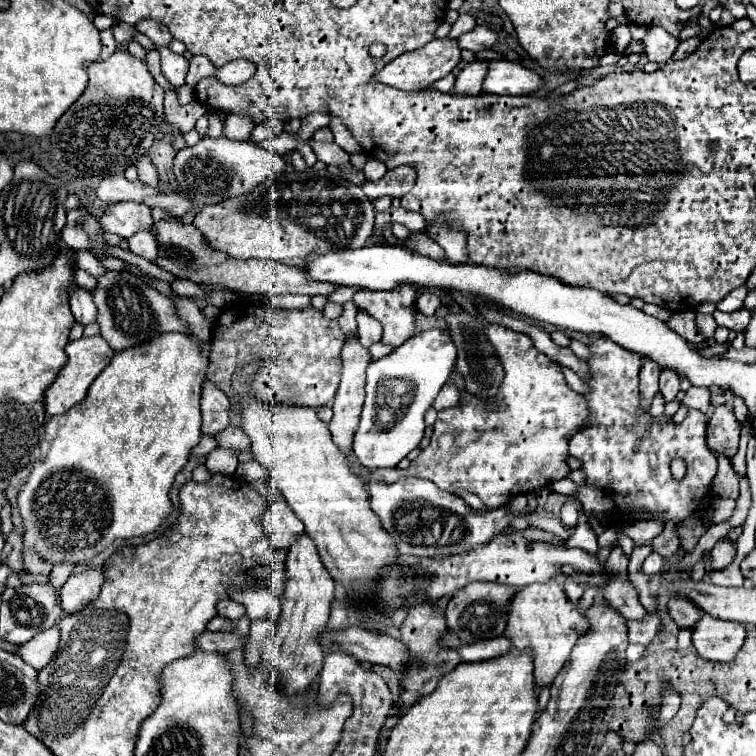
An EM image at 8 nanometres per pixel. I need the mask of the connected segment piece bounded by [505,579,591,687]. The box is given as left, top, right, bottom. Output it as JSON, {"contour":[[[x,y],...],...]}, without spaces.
{"contour":[[[555,579],[547,583],[533,583],[521,589],[513,597],[509,611],[511,613],[507,617],[505,637],[513,641],[517,651],[531,651],[531,657],[535,659],[535,685],[537,687],[553,685],[557,673],[569,659],[571,649],[577,643],[579,635],[591,629],[587,617],[581,615],[575,605],[571,605],[571,601],[565,597],[563,589]]]}

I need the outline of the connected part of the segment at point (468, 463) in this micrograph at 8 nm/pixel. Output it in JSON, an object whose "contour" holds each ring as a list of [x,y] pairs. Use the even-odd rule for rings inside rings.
{"contour":[[[489,325],[485,333],[487,333],[491,345],[497,349],[499,359],[505,369],[505,379],[499,387],[497,397],[483,401],[483,399],[469,395],[463,389],[465,387],[463,377],[459,373],[453,373],[453,381],[461,391],[463,403],[459,407],[439,411],[431,443],[419,453],[417,459],[411,461],[409,469],[395,467],[395,469],[365,471],[363,473],[365,483],[371,479],[393,483],[393,481],[401,479],[403,475],[417,475],[417,477],[435,481],[435,485],[439,489],[449,491],[449,493],[453,493],[457,489],[467,489],[469,493],[475,493],[477,497],[481,497],[481,501],[487,507],[497,509],[519,493],[529,493],[529,491],[537,491],[541,487],[549,487],[553,481],[565,479],[569,475],[571,469],[567,465],[567,457],[569,457],[567,445],[569,445],[571,435],[575,435],[575,431],[579,431],[579,427],[583,427],[583,423],[587,423],[587,401],[583,399],[583,395],[577,395],[567,385],[567,381],[561,373],[561,367],[557,363],[553,363],[547,355],[539,353],[525,333],[515,333],[501,325]],[[485,403],[497,403],[499,411],[487,411]]]}

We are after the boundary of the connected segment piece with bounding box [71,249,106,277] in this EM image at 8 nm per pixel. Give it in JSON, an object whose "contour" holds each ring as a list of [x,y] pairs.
{"contour":[[[71,249],[74,253],[74,266],[78,267],[82,270],[86,270],[91,275],[95,277],[99,277],[105,272],[105,267],[103,265],[99,265],[97,261],[95,261],[95,257],[91,253],[87,253],[85,251],[77,251]]]}

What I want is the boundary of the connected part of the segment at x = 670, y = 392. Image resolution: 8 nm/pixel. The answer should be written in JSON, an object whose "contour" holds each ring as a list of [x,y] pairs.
{"contour":[[[663,369],[661,371],[661,377],[659,377],[659,393],[663,395],[663,401],[669,403],[675,399],[675,395],[679,393],[679,383],[681,383],[681,377],[671,371],[671,369]]]}

